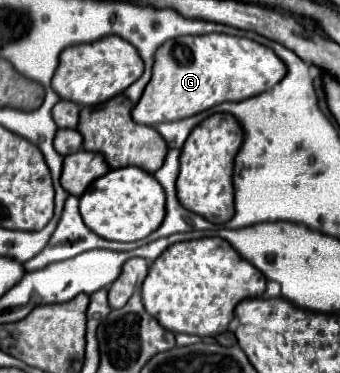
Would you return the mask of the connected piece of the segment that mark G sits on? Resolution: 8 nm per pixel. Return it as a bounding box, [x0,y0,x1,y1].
[132,34,286,126]

